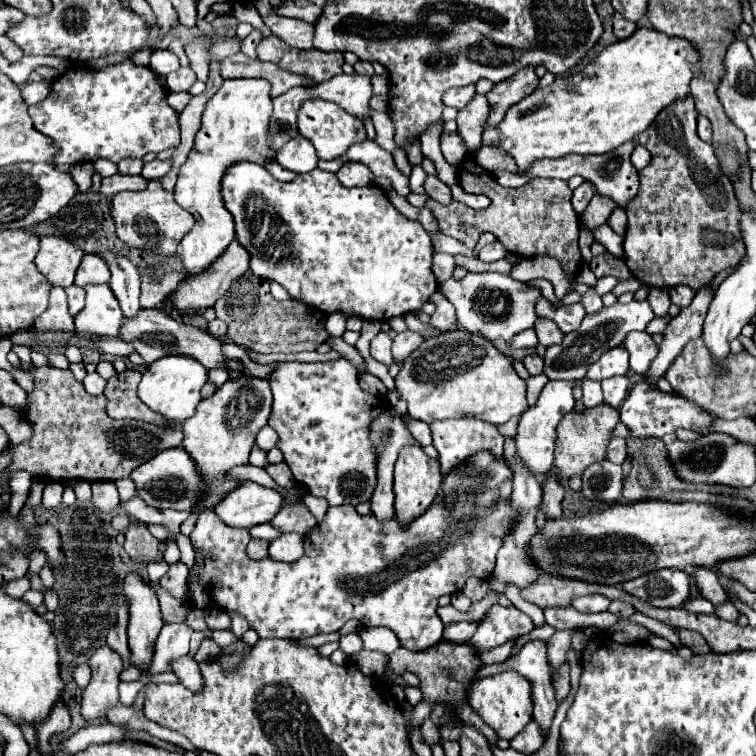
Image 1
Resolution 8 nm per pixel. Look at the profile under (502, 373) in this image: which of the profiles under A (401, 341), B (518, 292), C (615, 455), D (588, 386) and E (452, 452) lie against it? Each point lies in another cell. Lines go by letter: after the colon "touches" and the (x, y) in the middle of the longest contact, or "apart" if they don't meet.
A: touches (412, 351)
B: touches (476, 334)
C: apart
D: apart
E: touches (466, 417)

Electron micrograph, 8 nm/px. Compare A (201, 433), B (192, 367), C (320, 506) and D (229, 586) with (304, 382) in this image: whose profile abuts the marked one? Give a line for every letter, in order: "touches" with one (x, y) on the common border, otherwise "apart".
A: touches (272, 401)
B: apart
C: touches (318, 496)
D: touches (343, 504)

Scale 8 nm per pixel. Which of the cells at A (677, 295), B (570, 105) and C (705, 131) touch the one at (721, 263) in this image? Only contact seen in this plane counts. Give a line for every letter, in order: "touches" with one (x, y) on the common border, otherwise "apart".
A: touches (685, 285)
B: touches (658, 114)
C: touches (697, 132)

